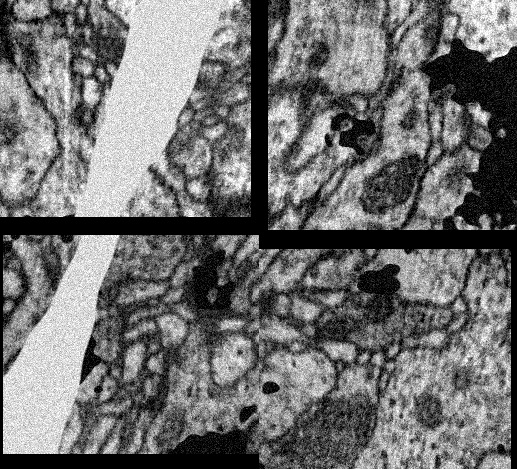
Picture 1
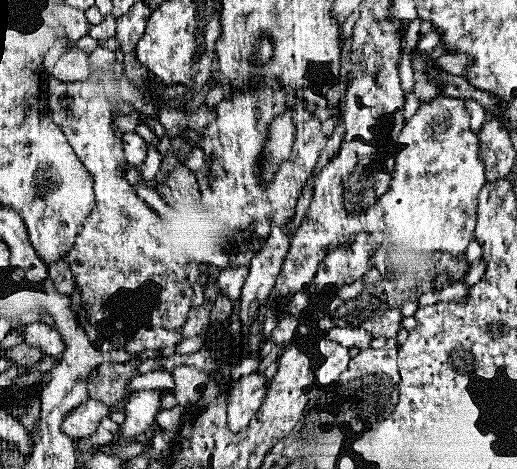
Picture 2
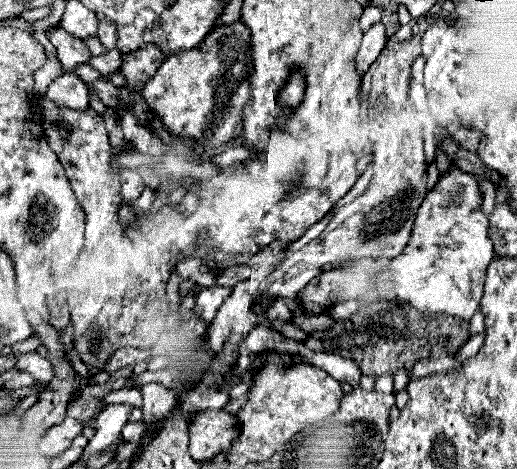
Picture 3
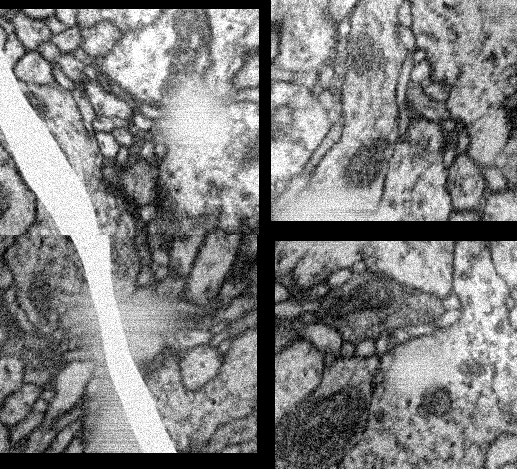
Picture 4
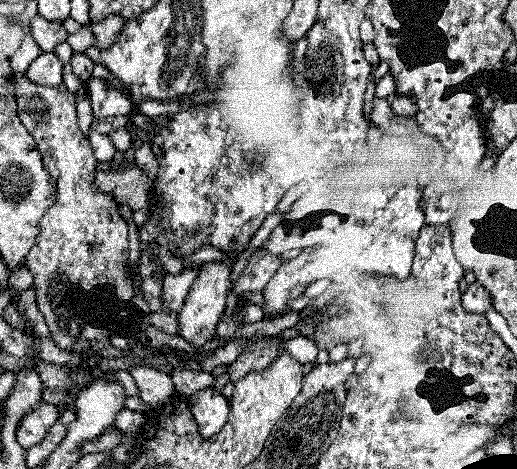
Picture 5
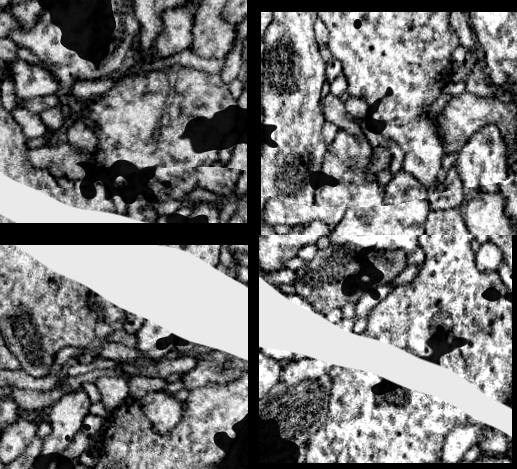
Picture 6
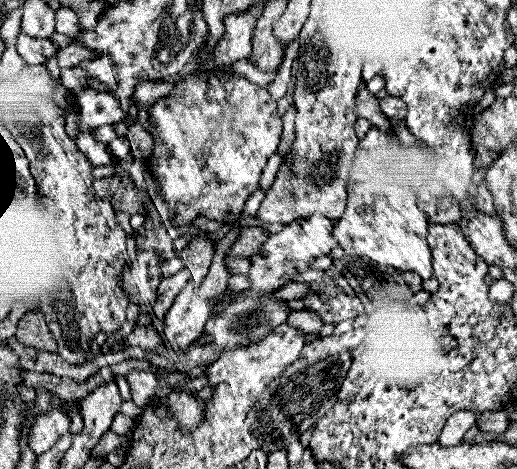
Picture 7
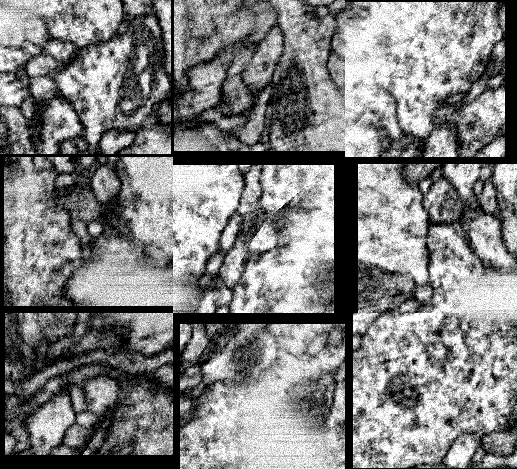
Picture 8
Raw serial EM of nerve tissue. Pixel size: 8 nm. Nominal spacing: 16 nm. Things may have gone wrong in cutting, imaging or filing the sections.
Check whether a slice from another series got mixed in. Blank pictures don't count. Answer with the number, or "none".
none

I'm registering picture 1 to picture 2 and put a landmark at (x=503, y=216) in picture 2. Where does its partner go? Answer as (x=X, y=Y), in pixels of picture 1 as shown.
(x=491, y=284)

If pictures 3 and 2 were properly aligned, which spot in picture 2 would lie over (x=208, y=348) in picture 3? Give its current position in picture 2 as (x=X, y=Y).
(x=237, y=325)

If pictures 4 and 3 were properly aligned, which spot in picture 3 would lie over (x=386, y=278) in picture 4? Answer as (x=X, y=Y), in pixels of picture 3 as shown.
(x=404, y=306)

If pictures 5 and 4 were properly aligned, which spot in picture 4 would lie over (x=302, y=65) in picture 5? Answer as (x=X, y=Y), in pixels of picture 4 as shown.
(x=342, y=47)

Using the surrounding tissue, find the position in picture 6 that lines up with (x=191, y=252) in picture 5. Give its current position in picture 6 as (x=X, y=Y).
(x=182, y=193)

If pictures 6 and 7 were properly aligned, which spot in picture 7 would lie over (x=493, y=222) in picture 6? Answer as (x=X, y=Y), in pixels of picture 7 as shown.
(x=496, y=242)

